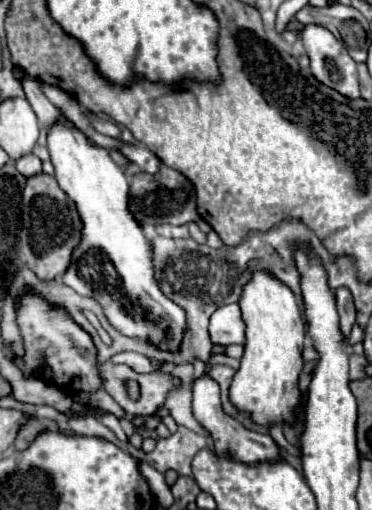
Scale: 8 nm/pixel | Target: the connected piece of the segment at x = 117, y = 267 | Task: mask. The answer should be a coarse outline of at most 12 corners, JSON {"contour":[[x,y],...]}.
{"contour":[[63,121],[47,149],[83,239],[61,281],[119,333],[177,351],[185,311],[155,281],[109,149]]}

